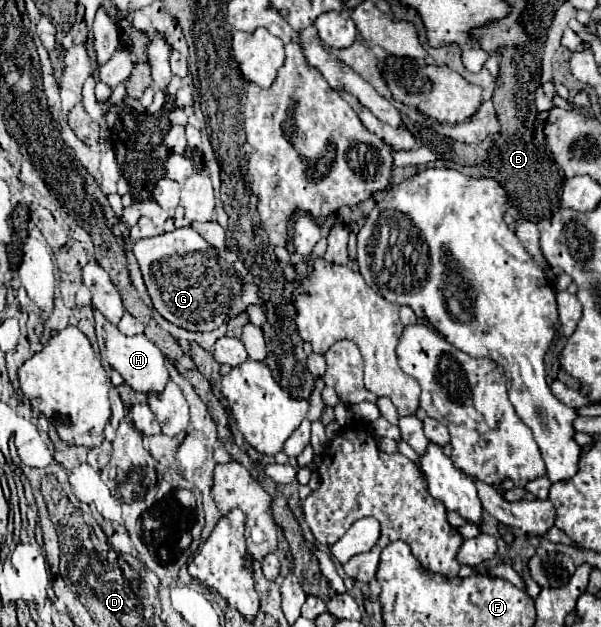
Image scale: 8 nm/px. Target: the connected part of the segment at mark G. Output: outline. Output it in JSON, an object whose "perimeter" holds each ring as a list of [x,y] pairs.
{"perimeter":[[[178,228],[154,238],[144,238],[134,242],[132,252],[138,258],[140,270],[154,308],[172,324],[190,332],[212,332],[226,324],[228,320],[246,312],[248,306],[266,308],[266,300],[260,296],[260,288],[254,284],[254,274],[250,274],[240,260],[240,256],[228,248],[214,248],[208,244],[194,228]]]}

